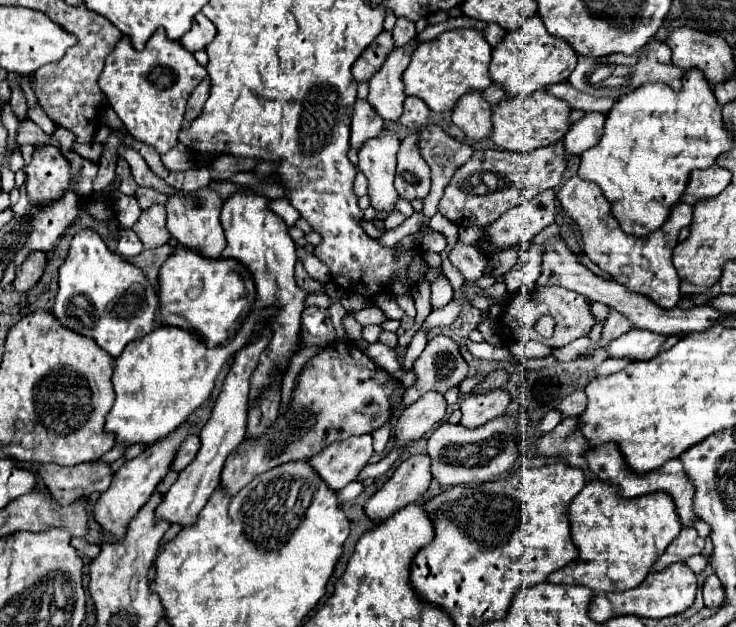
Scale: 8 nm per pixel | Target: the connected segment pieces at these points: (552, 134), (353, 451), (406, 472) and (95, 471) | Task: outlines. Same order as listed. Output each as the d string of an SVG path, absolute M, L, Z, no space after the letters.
M538 90L536 94L530 94L526 98L506 98L492 106L492 130L488 138L502 150L532 152L540 146L548 146L564 138L570 126L568 114L570 106L544 90Z
M372 434L334 442L332 446L326 446L320 454L310 458L312 468L328 482L328 486L332 486L332 490L342 490L346 484L358 478L360 470L372 458L372 442Z
M416 454L406 458L392 474L392 478L366 502L366 514L380 522L392 516L396 510L404 508L412 500L422 500L426 488L430 486L430 458L426 454Z
M86 462L76 466L42 464L38 470L42 482L50 494L60 502L68 504L82 494L94 494L108 490L112 482L112 464L108 462Z

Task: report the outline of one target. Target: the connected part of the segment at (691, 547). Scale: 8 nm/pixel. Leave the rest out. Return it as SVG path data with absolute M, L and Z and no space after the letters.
M688 526L678 534L678 538L674 538L670 542L670 546L664 550L664 554L656 560L654 570L660 572L674 562L684 562L686 558L690 558L694 554L700 554L702 548L704 548L704 538L700 538L698 532L692 526Z

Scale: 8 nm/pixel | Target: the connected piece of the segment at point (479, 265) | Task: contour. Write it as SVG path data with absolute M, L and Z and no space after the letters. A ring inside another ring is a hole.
M456 244L448 258L460 270L460 274L464 276L464 282L468 286L474 286L476 280L480 280L484 276L486 266L488 266L488 258L484 254L480 254L478 246Z

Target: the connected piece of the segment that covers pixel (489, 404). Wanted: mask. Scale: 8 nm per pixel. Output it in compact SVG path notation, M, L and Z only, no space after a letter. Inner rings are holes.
M502 388L488 394L468 394L460 402L462 410L460 424L464 424L466 428L482 426L484 422L504 414L510 404L512 404L512 394Z

